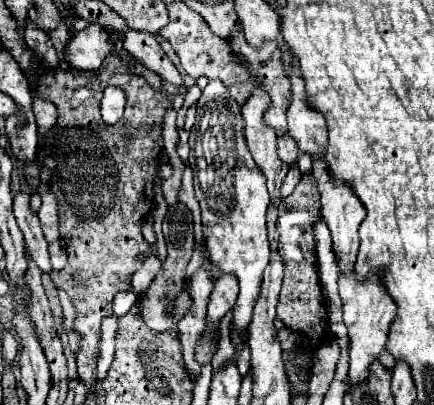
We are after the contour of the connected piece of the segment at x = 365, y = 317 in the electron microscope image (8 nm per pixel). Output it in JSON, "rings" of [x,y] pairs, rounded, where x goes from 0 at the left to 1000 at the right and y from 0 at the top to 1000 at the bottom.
{"rings":[[[816,672],[806,681],[783,681],[779,691],[793,800],[802,810],[802,835],[806,835],[806,914],[802,914],[806,953],[848,943],[853,904],[862,889],[876,884],[876,869],[885,864],[894,840],[894,810],[912,780],[912,751],[903,736],[894,736],[889,711],[876,701],[880,701],[876,681],[866,677],[857,677],[857,686],[839,696],[820,696]]]}

